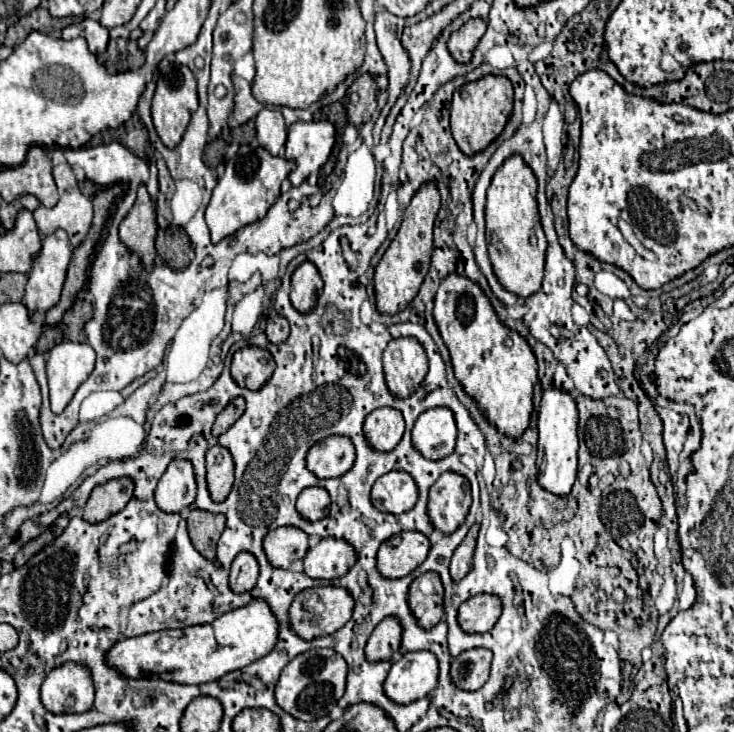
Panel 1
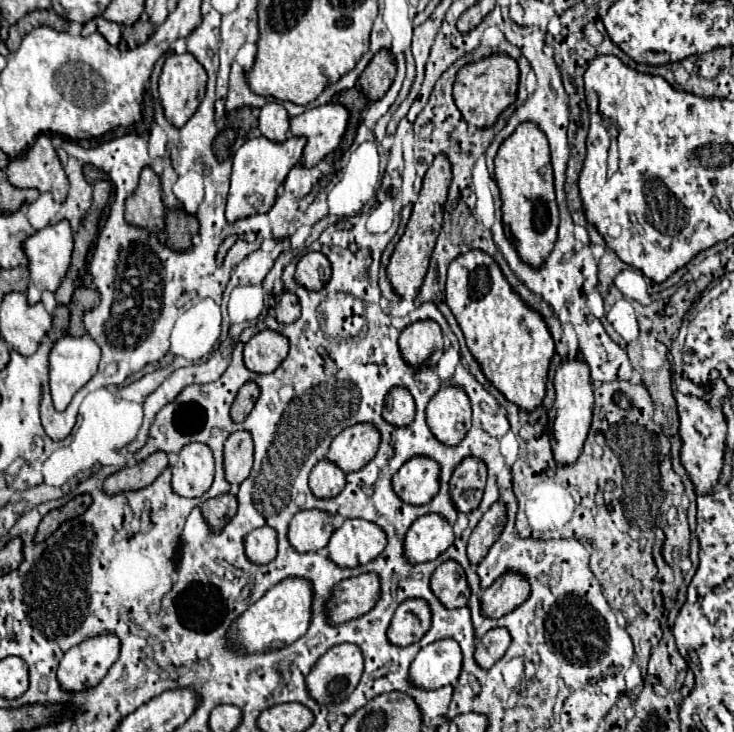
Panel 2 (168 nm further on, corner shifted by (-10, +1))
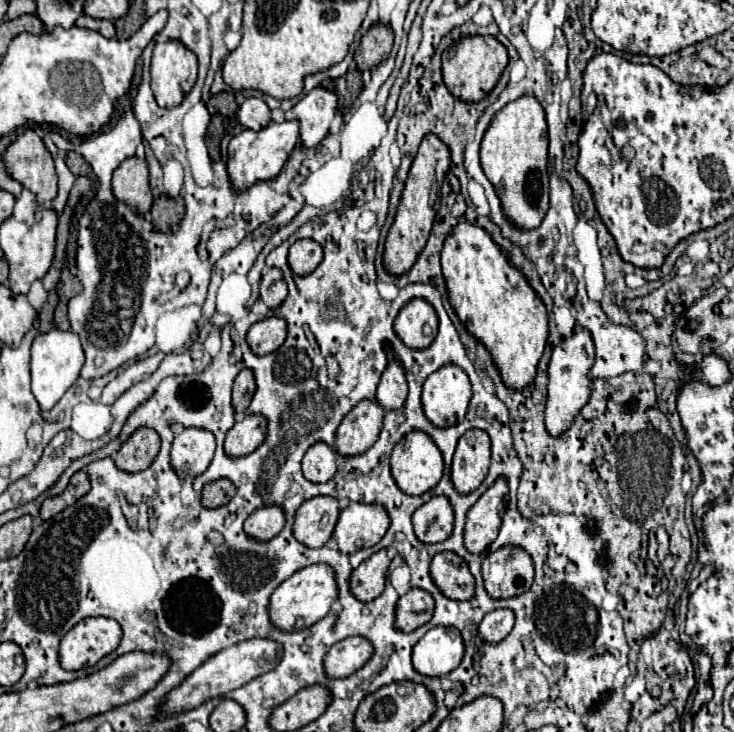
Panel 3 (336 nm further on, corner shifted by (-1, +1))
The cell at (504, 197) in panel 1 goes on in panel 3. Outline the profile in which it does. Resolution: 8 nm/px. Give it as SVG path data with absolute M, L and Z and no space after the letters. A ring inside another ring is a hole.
M523 95L505 105L491 119L481 141L481 165L503 203L503 213L523 229L539 227L549 209L547 145L545 111L533 95Z

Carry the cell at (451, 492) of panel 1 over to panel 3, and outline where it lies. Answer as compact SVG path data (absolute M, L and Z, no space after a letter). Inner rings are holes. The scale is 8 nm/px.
M469 429L457 443L451 479L459 493L475 491L491 465L491 441L483 429Z

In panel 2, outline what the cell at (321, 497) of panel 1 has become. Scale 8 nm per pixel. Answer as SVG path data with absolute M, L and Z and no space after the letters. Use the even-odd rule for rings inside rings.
M320 461L312 473L310 473L310 491L318 499L330 499L336 497L346 485L344 473L330 461Z

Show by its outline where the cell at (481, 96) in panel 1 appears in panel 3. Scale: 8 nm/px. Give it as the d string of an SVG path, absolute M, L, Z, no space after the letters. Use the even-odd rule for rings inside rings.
M467 35L443 51L443 55L441 55L443 81L455 97L473 103L473 101L483 99L497 85L507 61L509 61L507 49L495 37L491 37L491 35Z

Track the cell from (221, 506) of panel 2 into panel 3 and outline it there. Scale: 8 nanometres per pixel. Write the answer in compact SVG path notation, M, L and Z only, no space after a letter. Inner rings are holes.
M217 479L217 481L211 481L211 483L205 483L205 485L203 485L201 503L203 503L205 507L221 507L221 505L225 505L235 493L237 493L237 489L235 489L235 485L233 485L229 479Z

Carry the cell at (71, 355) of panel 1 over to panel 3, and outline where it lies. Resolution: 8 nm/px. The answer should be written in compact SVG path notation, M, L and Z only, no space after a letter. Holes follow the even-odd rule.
M51 329L49 333L37 333L31 345L31 391L41 411L53 409L53 405L63 397L63 393L77 381L83 363L85 353L81 349L79 337L73 331Z

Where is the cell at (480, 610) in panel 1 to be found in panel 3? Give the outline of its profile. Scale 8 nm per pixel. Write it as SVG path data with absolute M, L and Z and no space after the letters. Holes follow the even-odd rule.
M505 545L489 551L483 559L485 589L491 597L515 597L529 591L533 583L533 561L523 547Z

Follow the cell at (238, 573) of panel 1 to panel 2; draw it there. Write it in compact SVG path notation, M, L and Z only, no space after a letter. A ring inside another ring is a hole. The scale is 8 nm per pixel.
M270 527L254 529L246 537L246 557L256 565L266 565L266 561L272 561L276 557L276 551L276 533Z

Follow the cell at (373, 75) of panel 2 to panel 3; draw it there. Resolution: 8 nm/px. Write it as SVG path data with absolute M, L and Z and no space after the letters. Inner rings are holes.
M381 21L373 23L371 29L361 37L361 43L355 51L355 61L361 71L371 69L383 63L393 47L393 29Z

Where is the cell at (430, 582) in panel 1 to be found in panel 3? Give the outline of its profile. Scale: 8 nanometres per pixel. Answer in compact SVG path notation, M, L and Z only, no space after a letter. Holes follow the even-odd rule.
M437 553L431 563L431 577L435 585L449 597L457 601L467 601L475 595L475 581L469 573L465 561L453 553Z

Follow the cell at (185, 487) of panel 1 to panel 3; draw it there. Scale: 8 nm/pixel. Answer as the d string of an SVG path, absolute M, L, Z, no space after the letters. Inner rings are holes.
M189 427L175 437L171 447L171 465L181 477L201 475L215 453L215 437L207 429Z

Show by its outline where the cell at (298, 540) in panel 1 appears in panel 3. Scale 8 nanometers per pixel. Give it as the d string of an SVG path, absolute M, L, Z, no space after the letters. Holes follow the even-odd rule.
M317 495L307 499L295 515L295 539L307 547L323 547L335 529L339 517L339 503L333 497Z

